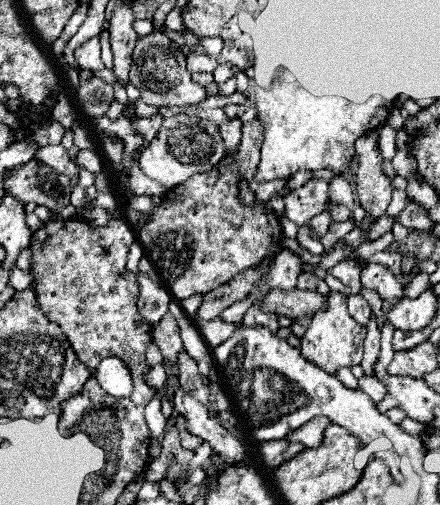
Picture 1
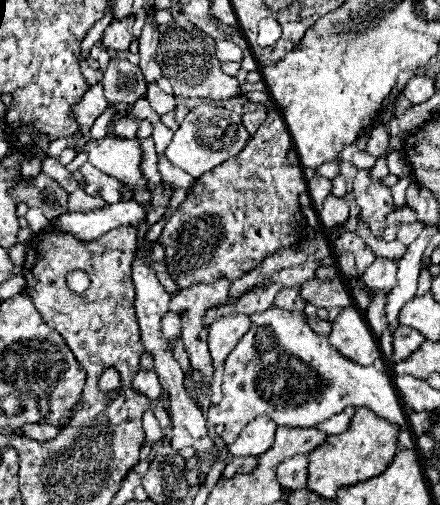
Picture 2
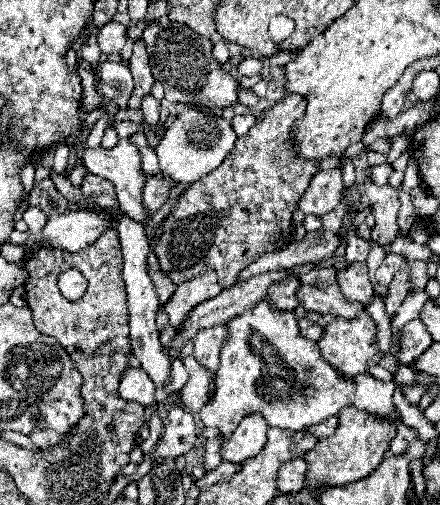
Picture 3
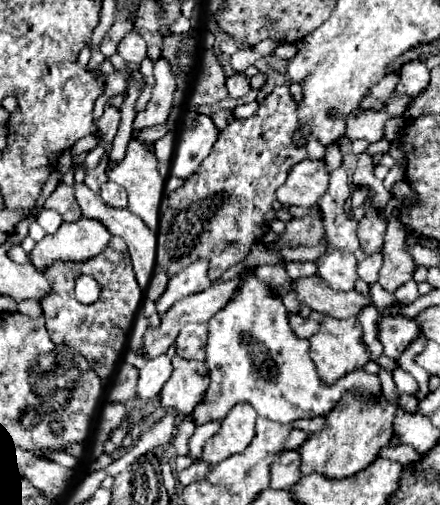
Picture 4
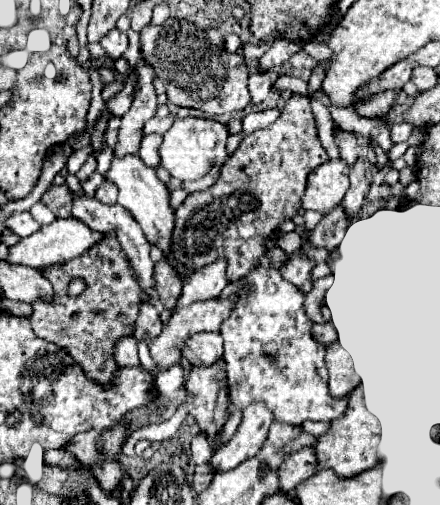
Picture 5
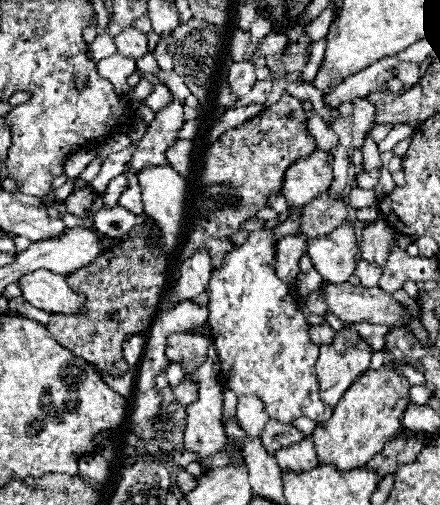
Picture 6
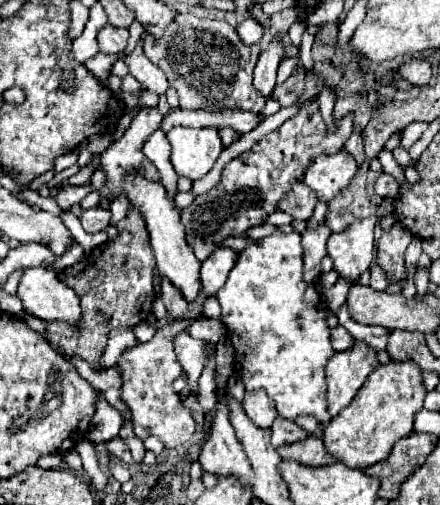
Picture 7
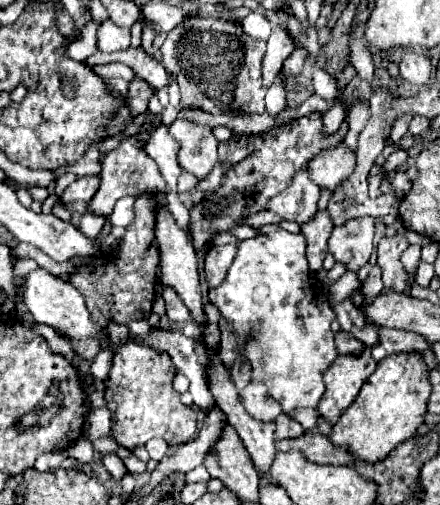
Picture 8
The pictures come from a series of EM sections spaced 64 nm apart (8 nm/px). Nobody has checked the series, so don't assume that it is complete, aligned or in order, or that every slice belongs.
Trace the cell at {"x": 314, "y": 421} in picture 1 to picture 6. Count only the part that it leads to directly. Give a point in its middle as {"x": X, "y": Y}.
{"x": 307, "y": 426}

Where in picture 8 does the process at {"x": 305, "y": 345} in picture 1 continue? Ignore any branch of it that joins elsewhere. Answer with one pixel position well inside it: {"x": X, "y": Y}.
{"x": 343, "y": 382}

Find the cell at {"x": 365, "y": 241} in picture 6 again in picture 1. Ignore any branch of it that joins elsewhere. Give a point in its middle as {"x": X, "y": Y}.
{"x": 374, "y": 188}

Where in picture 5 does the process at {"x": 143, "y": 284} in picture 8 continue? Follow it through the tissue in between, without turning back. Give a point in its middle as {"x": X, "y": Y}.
{"x": 88, "y": 327}

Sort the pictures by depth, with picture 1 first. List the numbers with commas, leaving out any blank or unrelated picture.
1, 2, 3, 4, 5, 6, 7, 8

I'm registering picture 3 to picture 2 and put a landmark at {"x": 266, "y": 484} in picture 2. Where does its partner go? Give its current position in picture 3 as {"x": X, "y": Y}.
{"x": 259, "y": 487}

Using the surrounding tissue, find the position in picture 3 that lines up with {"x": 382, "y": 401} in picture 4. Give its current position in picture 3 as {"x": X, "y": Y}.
{"x": 390, "y": 404}

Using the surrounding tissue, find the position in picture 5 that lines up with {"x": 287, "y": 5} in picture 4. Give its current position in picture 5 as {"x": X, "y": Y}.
{"x": 297, "y": 9}

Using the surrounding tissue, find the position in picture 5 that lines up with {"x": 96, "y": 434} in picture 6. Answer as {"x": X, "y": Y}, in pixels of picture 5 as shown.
{"x": 73, "y": 430}

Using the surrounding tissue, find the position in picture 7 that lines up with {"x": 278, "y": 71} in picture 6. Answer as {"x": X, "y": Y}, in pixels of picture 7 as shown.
{"x": 294, "y": 74}

